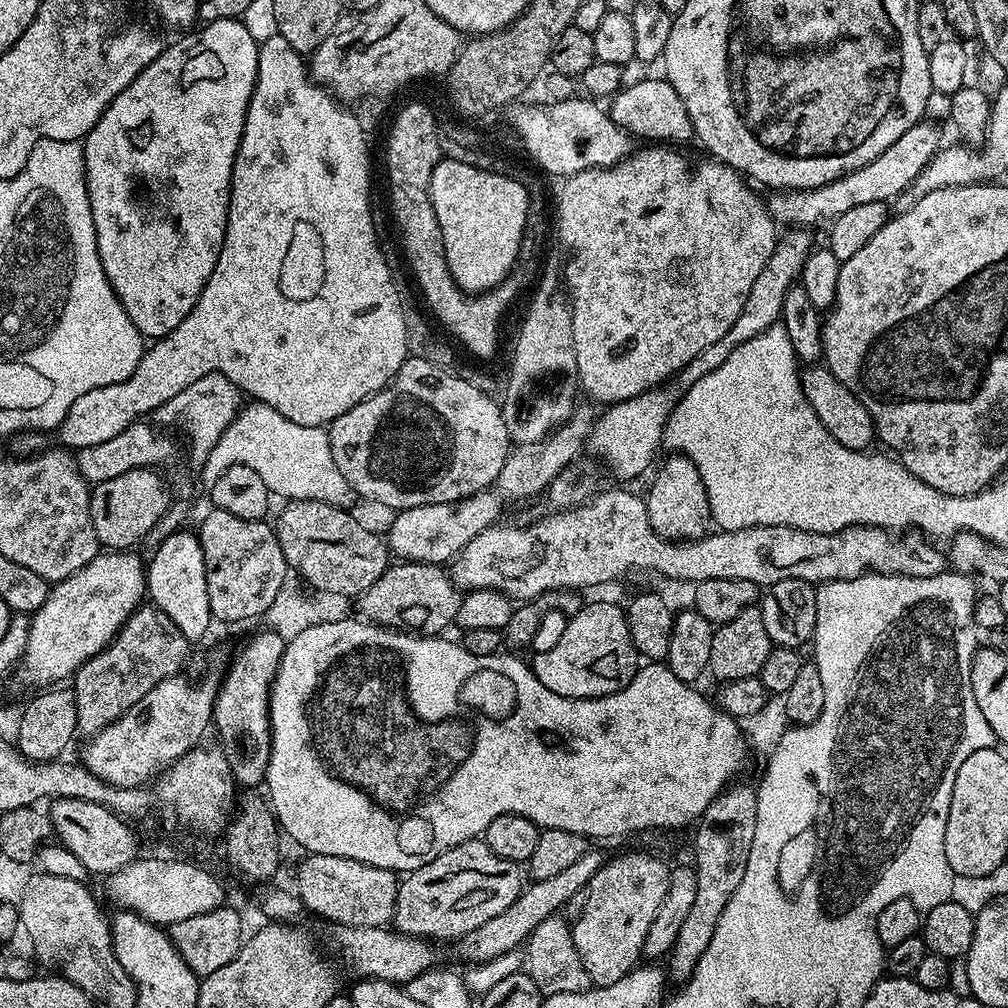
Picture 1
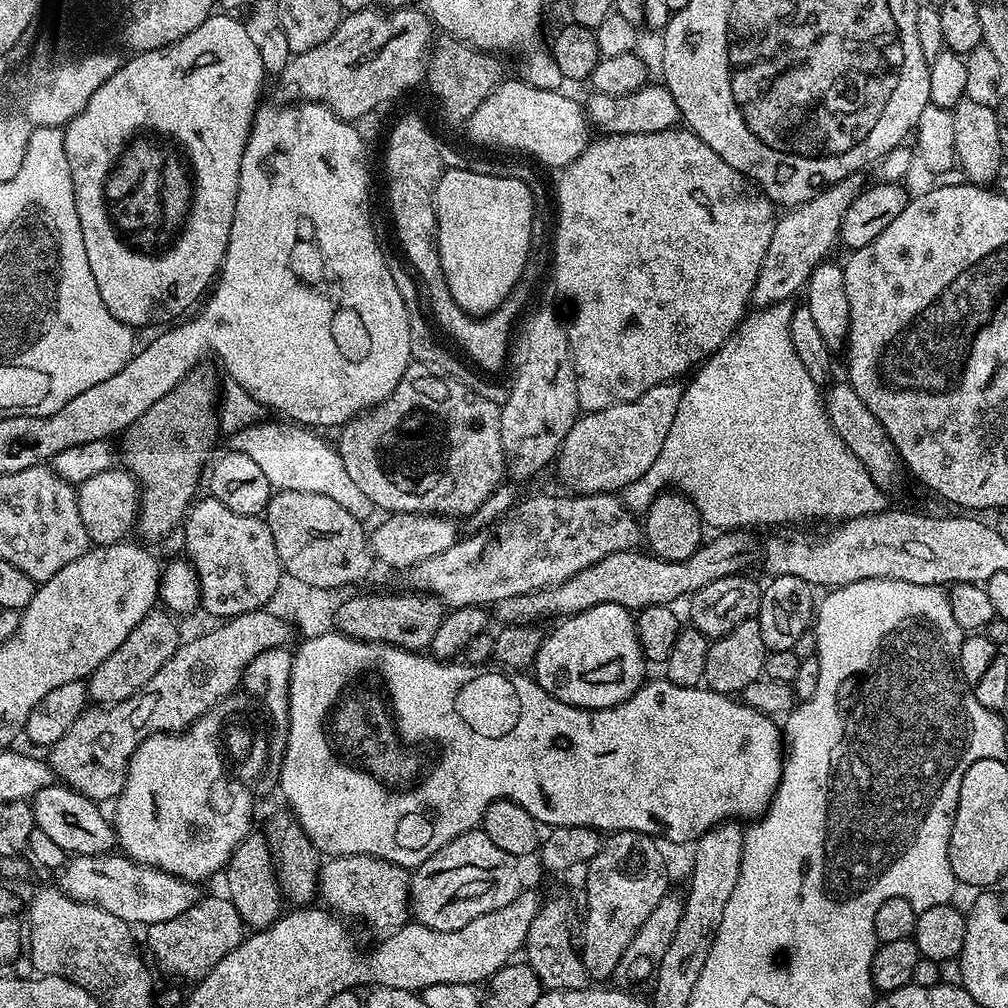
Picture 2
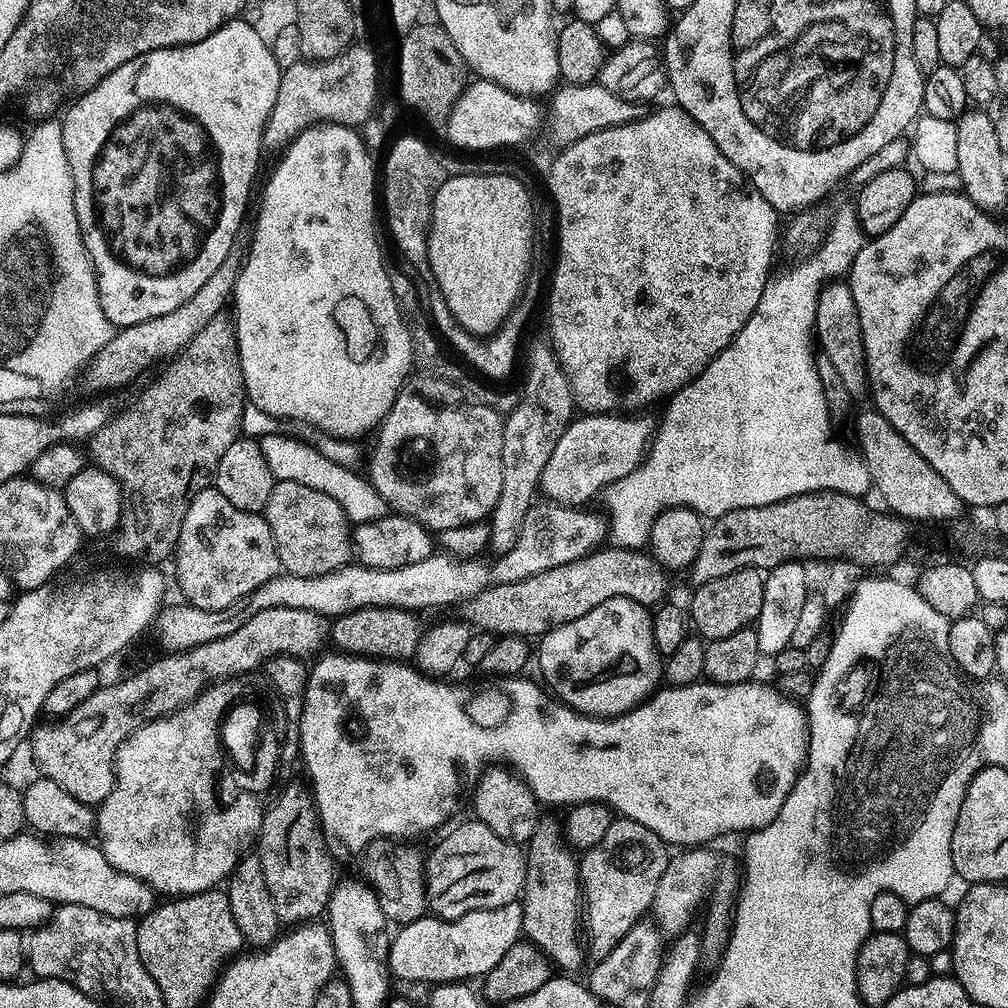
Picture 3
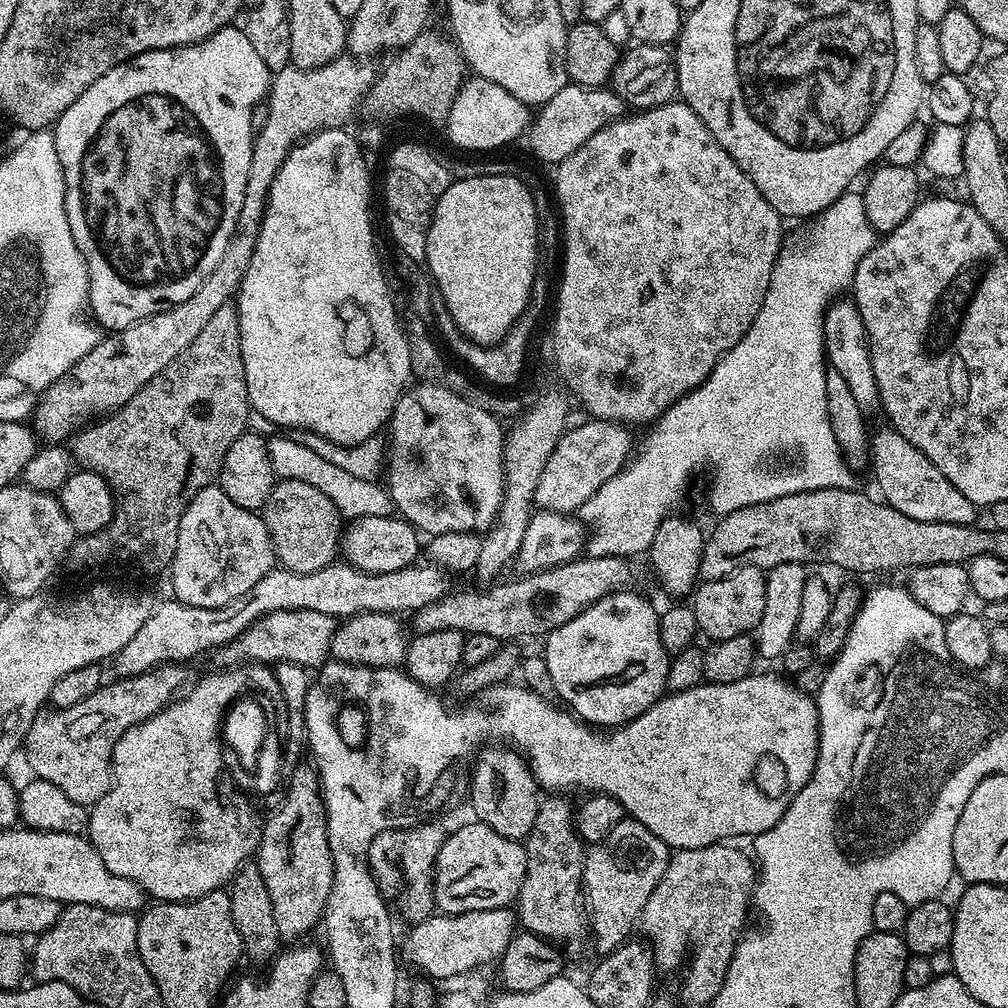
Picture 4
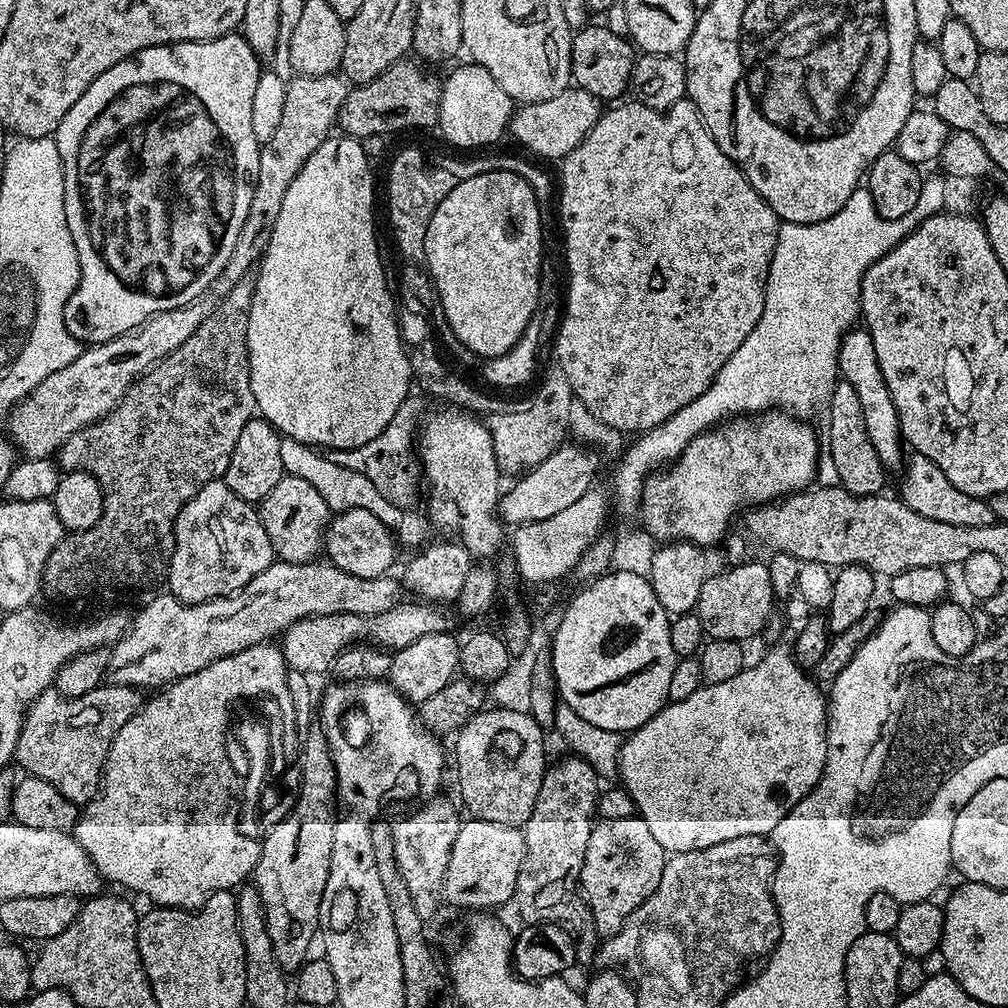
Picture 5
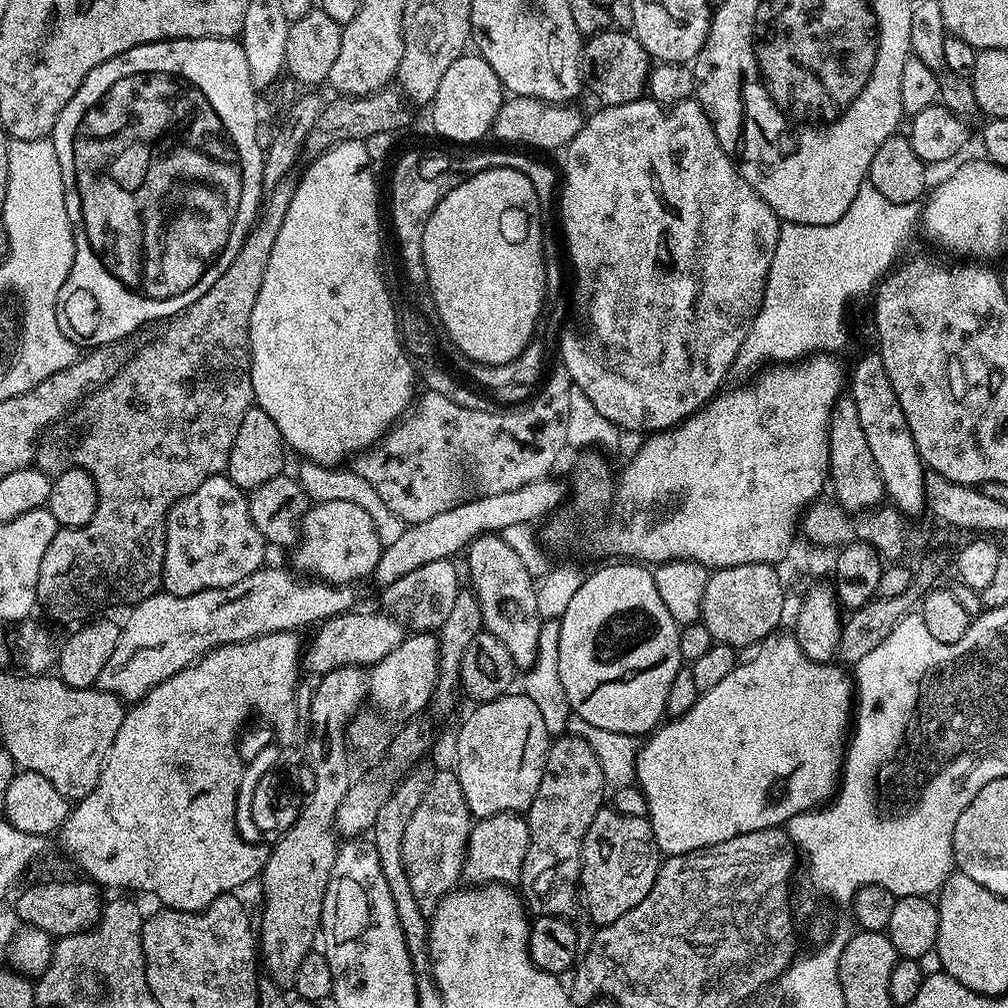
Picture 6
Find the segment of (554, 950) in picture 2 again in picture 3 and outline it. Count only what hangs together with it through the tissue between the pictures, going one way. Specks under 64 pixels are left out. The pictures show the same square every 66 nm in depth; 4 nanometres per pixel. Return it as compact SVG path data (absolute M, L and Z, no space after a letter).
M533 839L526 852L526 875L522 893L523 935L527 943L540 949L555 967L557 964L564 971L561 973L576 974L586 961L581 937L580 940L576 937L576 927L579 924L581 927L582 924L582 885L578 875L578 860L575 855L571 856L573 853L559 839L540 839Z

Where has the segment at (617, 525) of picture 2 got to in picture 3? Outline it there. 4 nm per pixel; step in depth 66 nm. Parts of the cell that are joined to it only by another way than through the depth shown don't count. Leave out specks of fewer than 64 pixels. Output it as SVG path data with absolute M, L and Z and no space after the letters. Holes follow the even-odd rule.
M551 502L533 503L532 509L522 522L518 542L509 552L503 553L496 564L499 583L513 584L515 580L525 580L560 566L566 566L578 558L597 551L609 539L610 520L607 515L587 512L584 506L569 506ZM433 554L422 558L422 562L410 562L410 566L397 568L368 568L359 562L353 562L338 571L322 576L290 576L281 574L275 576L248 597L246 601L249 613L271 608L297 608L310 610L321 618L335 618L363 608L407 608L421 610L420 608L444 608L447 604L463 605L464 601L472 600L480 592L494 584L492 568L483 564L480 558L461 558L451 554Z

